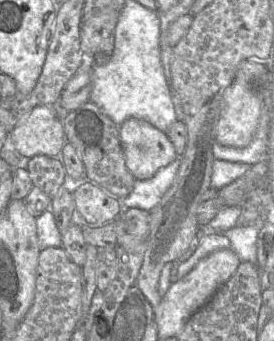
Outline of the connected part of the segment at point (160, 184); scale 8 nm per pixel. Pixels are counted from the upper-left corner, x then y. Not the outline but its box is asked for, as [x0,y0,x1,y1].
[120,157,180,212]

